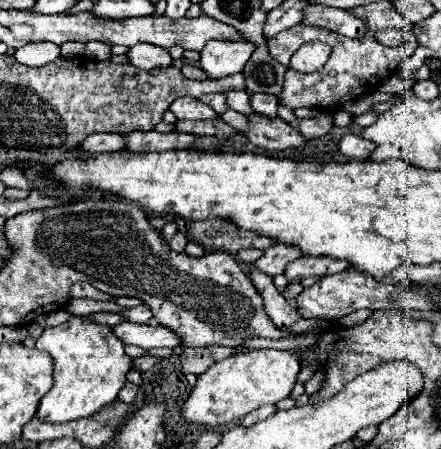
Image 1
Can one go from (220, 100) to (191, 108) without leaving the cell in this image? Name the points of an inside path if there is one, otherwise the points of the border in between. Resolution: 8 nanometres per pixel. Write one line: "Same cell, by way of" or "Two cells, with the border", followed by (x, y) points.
Two cells, with the border (200, 98), (200, 101), (202, 101), (202, 103), (209, 105), (219, 116)

